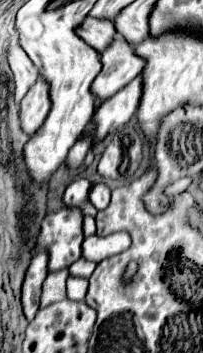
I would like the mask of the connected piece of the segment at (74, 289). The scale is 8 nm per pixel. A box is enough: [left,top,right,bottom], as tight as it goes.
[67,277,87,301]

